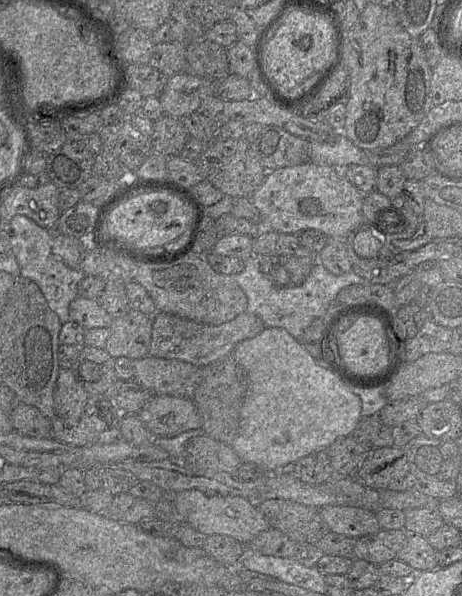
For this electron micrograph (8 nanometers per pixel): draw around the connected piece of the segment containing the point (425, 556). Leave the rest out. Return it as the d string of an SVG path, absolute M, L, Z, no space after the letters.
M408 534L397 558L410 565L414 572L430 571L439 567L438 552L426 537L419 534Z

